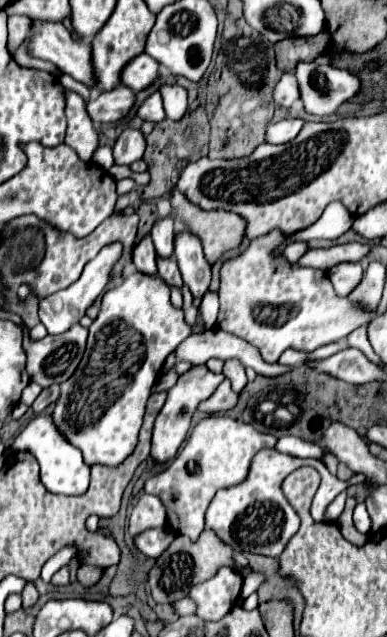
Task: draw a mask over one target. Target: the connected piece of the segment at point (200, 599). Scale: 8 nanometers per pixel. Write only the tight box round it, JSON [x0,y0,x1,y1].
[187,568,243,620]

